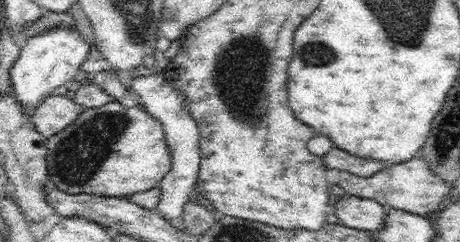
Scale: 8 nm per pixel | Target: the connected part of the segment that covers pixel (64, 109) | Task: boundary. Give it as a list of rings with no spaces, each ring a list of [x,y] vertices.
[[[49,95],[31,115],[35,130],[50,137],[69,126],[82,110],[83,106],[72,98],[65,95]]]

